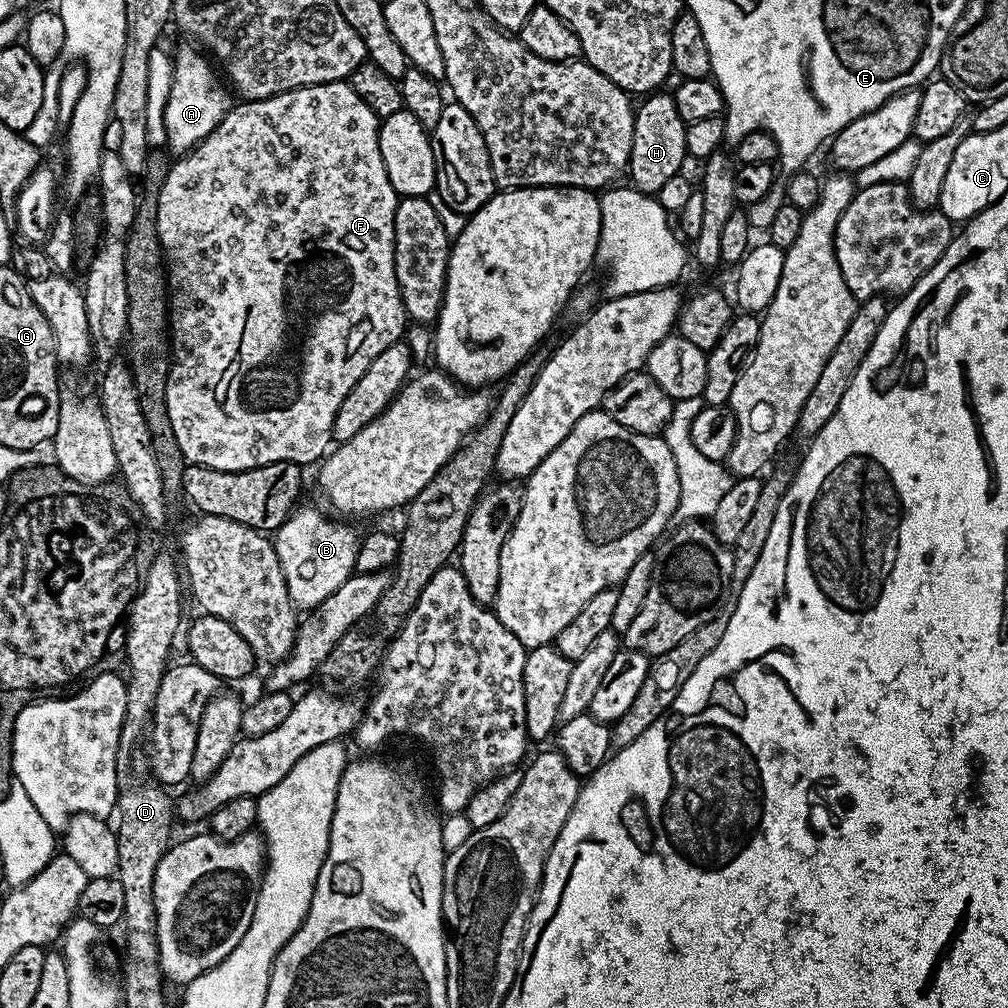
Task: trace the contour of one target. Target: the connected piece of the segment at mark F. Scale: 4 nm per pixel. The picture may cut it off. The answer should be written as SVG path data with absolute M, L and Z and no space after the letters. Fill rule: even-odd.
M335 80L329 84L311 84L305 88L280 92L265 100L245 100L237 103L229 108L222 118L222 122L218 122L216 129L201 144L196 145L191 152L181 155L177 159L180 161L177 164L175 161L169 167L166 182L158 194L158 206L160 207L158 238L164 251L164 262L168 274L168 318L170 321L170 367L164 397L166 398L166 410L170 414L170 426L174 426L174 438L178 438L178 450L182 450L188 464L206 466L223 472L245 472L251 468L283 460L301 466L312 463L315 465L329 451L330 445L333 443L334 414L338 414L338 406L342 406L342 398L346 398L346 394L350 394L350 390L354 390L354 382L358 382L358 378L362 378L362 374L366 374L370 362L374 362L374 358L378 358L378 354L382 354L382 350L386 350L386 346L398 342L405 335L403 332L406 317L398 290L398 278L394 270L394 214L398 197L394 186L390 186L390 178L386 174L386 166L382 162L380 121L381 118L376 116L374 110L363 101L348 82Z

